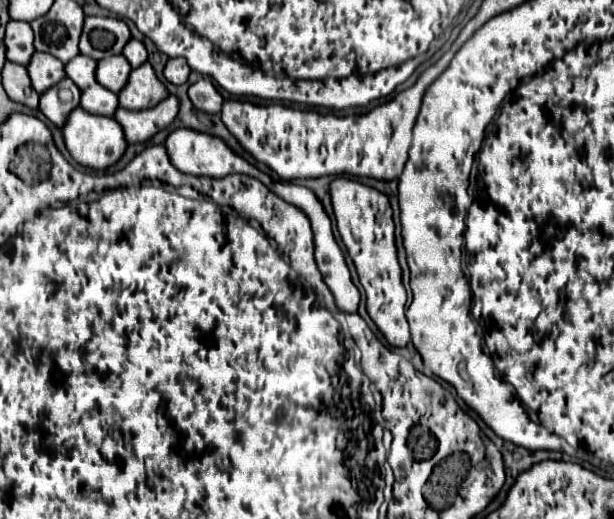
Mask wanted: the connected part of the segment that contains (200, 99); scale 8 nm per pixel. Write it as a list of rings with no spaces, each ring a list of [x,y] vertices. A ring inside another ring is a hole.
[[[201,78],[195,84],[189,86],[189,98],[197,110],[203,110],[207,114],[219,114],[223,106],[221,92],[213,86],[209,78]]]

